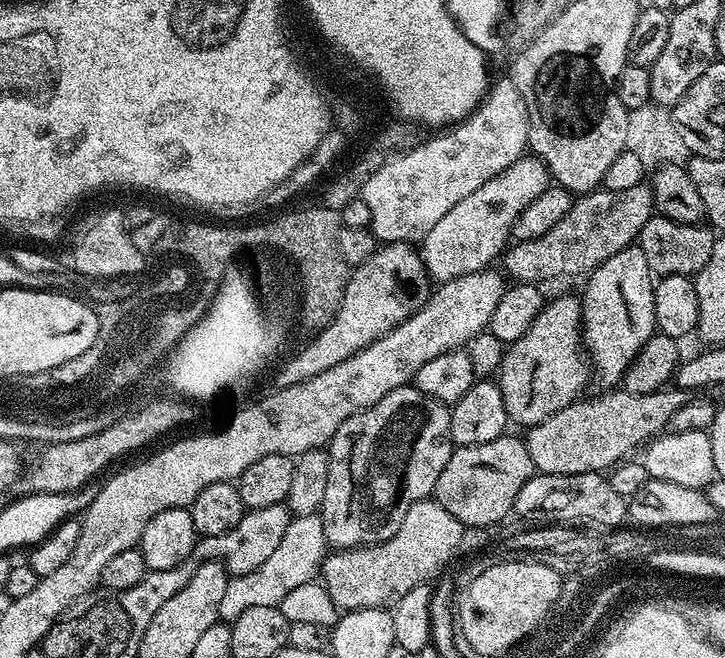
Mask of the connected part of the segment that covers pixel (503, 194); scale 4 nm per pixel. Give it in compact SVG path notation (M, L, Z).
M531 154L520 156L518 162L506 166L502 174L478 186L474 194L462 198L458 206L453 206L436 223L434 230L424 235L422 255L429 277L433 281L443 282L485 271L491 265L488 263L509 247L512 227L518 214L522 214L522 210L526 210L526 206L530 206L530 202L534 202L534 198L538 198L538 194L549 187L548 167Z

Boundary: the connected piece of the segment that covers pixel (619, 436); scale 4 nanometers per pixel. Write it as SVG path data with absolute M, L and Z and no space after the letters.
M675 386L654 394L630 394L623 390L605 392L608 392L605 396L596 396L593 400L581 398L558 410L558 414L550 414L546 422L533 424L527 429L528 436L523 437L523 442L526 450L530 450L537 473L607 473L627 461L636 447L639 449L661 435L669 427L672 416L690 403L689 393Z

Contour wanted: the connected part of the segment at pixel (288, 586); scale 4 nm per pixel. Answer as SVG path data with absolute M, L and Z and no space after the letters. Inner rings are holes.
M319 515L298 516L288 523L286 534L282 534L282 542L278 542L274 554L258 566L258 570L250 570L250 574L232 576L226 586L226 594L222 597L220 620L231 622L254 606L278 606L290 590L297 589L303 583L317 579L321 571L324 557L330 545L324 533L324 524Z

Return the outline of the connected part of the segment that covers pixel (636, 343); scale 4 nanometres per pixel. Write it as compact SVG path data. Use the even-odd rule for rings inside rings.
M638 246L618 250L587 277L588 285L580 300L582 344L590 353L594 376L604 386L623 381L628 367L657 331L654 318L654 274L648 269L646 254Z

